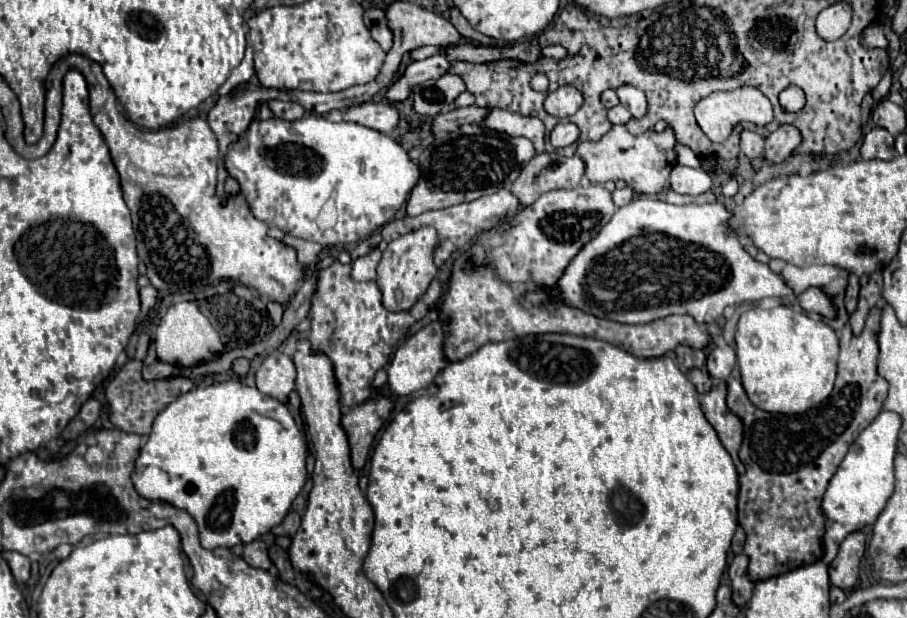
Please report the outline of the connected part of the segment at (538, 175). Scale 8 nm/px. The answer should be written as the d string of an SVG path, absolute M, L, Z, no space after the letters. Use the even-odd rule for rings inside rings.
M541 153L523 167L521 175L511 185L511 193L527 207L547 191L577 187L583 173L583 161L577 155L561 157L559 153Z

